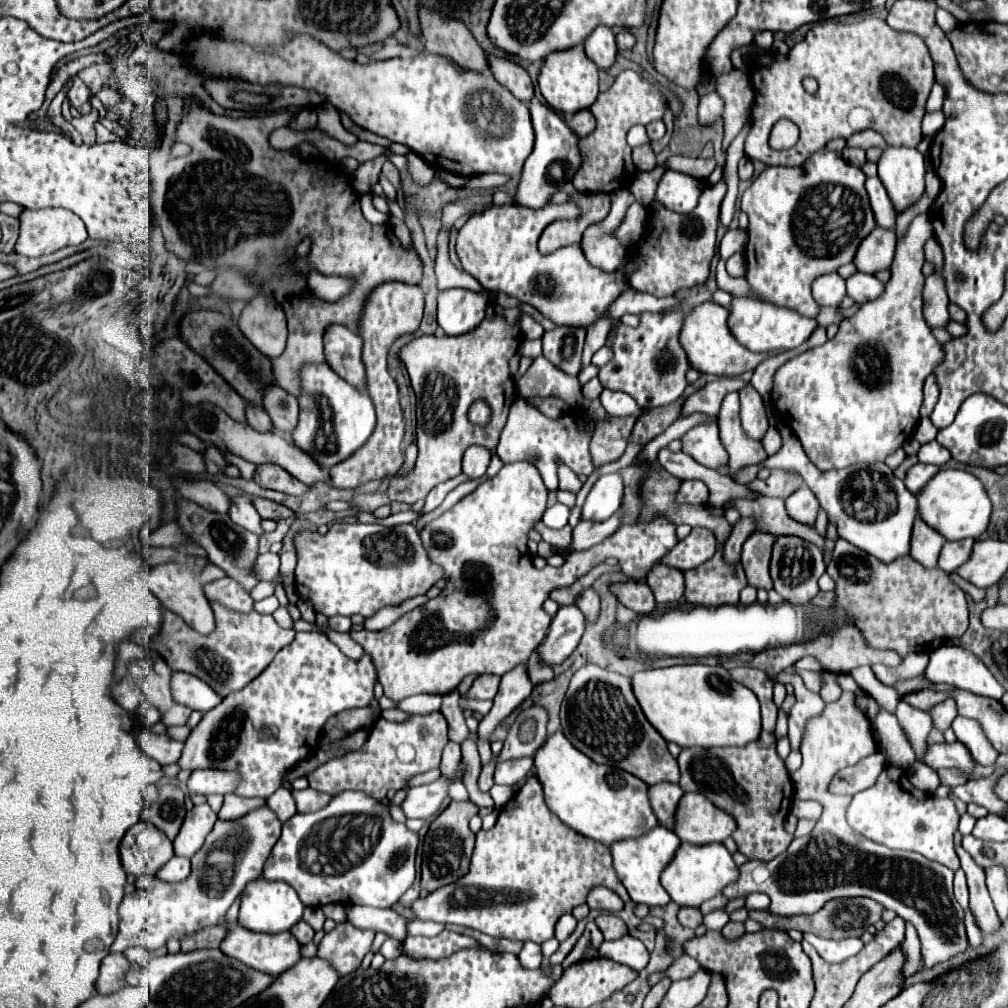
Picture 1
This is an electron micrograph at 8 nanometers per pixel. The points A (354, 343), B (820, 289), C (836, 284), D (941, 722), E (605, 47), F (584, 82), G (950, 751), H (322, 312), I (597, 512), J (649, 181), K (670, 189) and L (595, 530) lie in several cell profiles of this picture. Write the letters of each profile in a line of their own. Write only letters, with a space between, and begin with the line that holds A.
A
B C
D
E
F
G
H
I
J
K
L

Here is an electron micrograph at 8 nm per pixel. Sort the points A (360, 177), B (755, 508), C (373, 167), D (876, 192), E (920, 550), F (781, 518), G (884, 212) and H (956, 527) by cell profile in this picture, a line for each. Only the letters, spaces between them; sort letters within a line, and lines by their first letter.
A C
B F
D G
E
H

